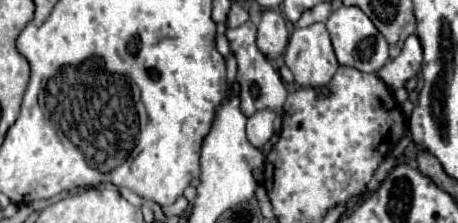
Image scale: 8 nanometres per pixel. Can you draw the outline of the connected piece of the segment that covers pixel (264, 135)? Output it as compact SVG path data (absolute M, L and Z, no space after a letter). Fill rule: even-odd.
M258 110L258 114L248 118L246 134L248 134L248 140L250 140L252 146L260 148L272 138L272 134L274 134L274 118L276 118L276 114L272 110Z

